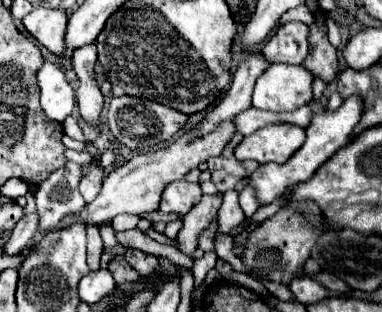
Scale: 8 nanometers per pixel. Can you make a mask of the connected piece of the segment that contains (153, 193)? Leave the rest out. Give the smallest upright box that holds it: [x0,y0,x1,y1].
[65,120,235,226]

